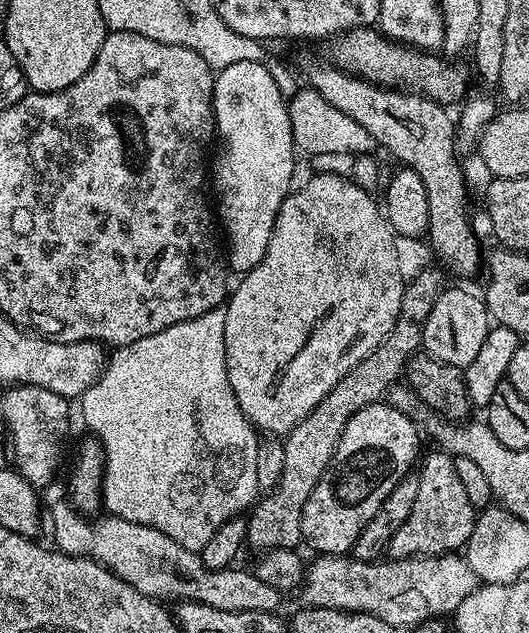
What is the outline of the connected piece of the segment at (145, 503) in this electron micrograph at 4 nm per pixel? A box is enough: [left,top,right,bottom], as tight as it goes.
[78,305,261,552]

